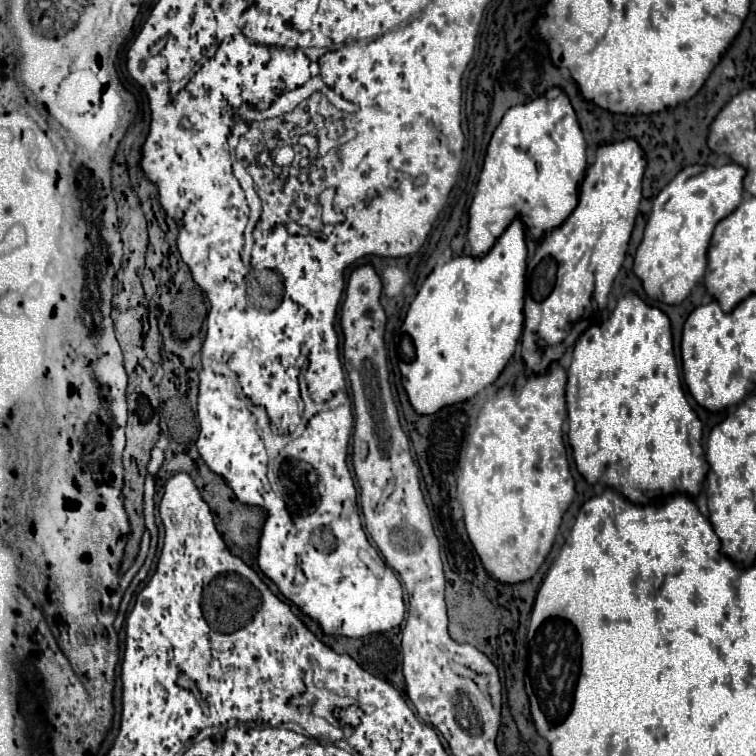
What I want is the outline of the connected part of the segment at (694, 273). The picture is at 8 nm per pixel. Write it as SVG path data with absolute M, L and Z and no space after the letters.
M735 163L723 165L721 169L715 169L709 165L689 165L689 167L681 169L675 175L675 179L657 195L657 199L653 201L651 215L645 225L643 241L633 259L633 273L639 277L645 293L651 299L665 303L665 305L679 305L685 301L685 297L691 293L691 289L699 283L699 279L705 273L707 247L709 247L709 239L711 239L715 225L723 217L727 217L731 211L735 211L737 205L741 203L743 175L745 175L745 169Z

